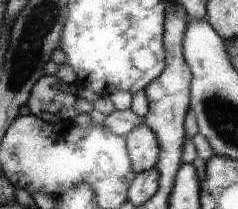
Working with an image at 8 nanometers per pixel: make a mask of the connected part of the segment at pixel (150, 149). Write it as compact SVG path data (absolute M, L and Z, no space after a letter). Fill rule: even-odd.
M140 124L125 137L125 140L134 174L156 167L160 159L160 146L156 134L148 126Z

